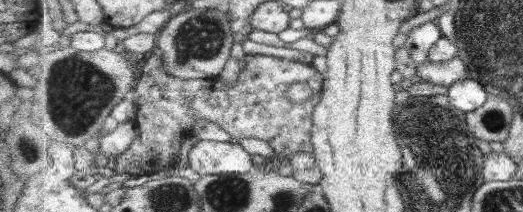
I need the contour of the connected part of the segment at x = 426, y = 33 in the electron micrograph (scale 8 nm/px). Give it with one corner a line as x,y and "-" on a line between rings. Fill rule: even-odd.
438,20
429,21
415,28
408,36
409,40
404,48
412,57
411,63
415,63
417,66
429,62
431,51
444,37

